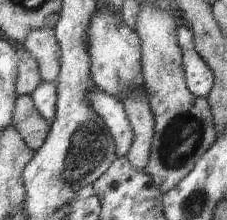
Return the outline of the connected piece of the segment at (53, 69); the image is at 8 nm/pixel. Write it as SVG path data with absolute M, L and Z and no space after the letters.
M34 29L23 42L26 52L32 54L39 66L42 81L57 84L61 67L61 50L55 29Z

